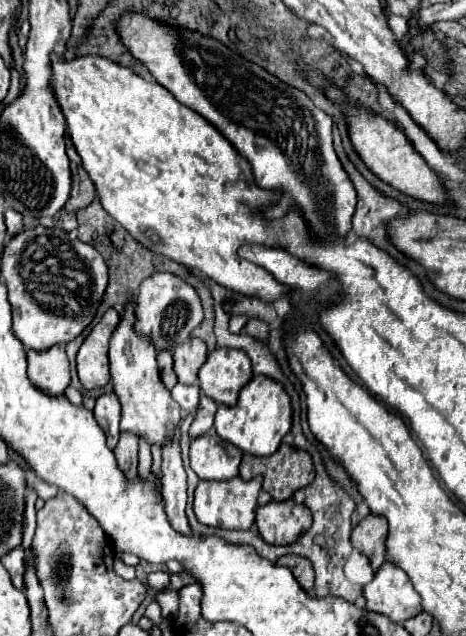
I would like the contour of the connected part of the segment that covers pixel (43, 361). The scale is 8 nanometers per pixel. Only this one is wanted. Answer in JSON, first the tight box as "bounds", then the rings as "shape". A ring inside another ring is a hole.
{"bounds":[28,347,70,397],"shape":[[[64,347],[52,351],[28,351],[28,377],[46,395],[60,397],[70,385],[70,365]]]}

